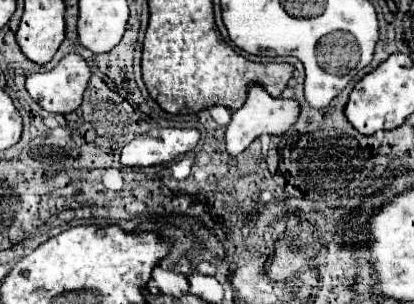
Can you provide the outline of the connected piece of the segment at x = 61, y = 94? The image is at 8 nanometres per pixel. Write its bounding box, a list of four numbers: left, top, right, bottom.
[26,55,90,113]

